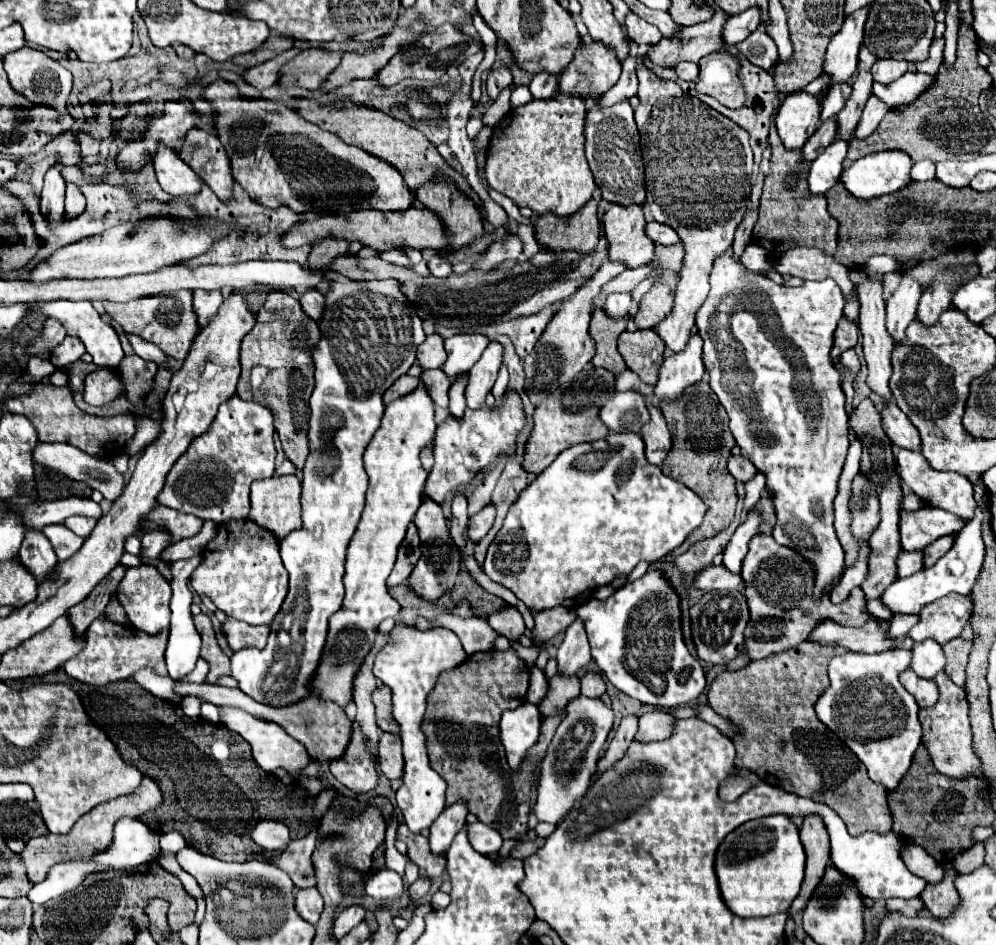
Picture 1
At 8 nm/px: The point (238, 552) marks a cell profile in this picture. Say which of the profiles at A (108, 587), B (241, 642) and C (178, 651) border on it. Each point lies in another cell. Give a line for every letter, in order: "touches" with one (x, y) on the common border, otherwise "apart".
A: apart
B: touches (246, 621)
C: touches (192, 573)

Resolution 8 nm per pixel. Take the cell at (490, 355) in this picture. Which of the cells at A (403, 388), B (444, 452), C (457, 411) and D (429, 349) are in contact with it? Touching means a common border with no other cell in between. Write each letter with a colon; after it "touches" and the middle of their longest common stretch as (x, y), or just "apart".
A: apart
B: touches (475, 409)
C: touches (464, 392)
D: apart

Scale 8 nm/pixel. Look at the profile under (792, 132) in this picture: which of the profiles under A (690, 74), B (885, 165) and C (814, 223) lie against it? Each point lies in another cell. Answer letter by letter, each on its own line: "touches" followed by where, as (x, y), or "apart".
A: apart
B: apart
C: touches (781, 141)

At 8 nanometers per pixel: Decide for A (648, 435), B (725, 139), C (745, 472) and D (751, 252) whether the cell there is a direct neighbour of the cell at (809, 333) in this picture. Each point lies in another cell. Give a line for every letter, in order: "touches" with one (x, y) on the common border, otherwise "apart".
A: apart
B: touches (708, 290)
C: touches (750, 461)
D: touches (750, 269)

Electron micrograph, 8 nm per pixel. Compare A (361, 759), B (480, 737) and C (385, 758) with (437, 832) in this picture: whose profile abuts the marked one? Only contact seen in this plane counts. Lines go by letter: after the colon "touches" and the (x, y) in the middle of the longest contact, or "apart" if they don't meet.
A: apart
B: touches (459, 801)
C: apart

